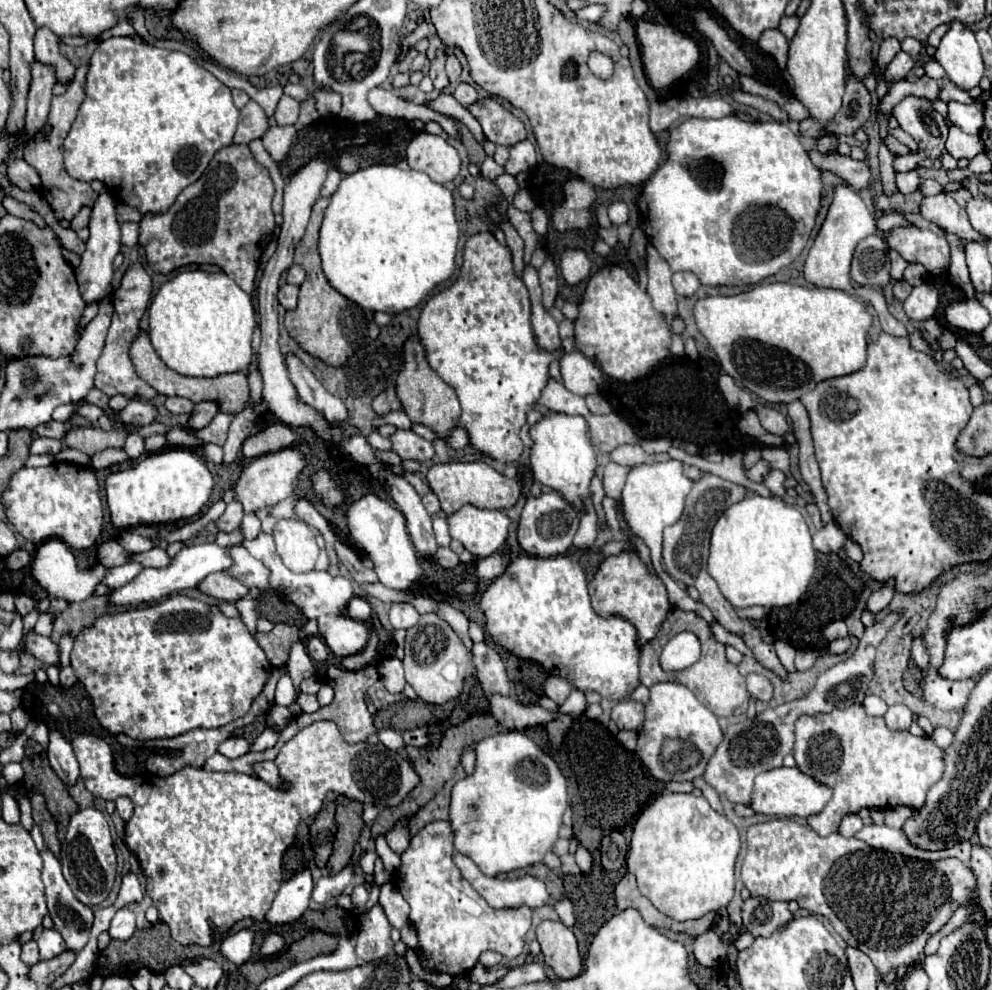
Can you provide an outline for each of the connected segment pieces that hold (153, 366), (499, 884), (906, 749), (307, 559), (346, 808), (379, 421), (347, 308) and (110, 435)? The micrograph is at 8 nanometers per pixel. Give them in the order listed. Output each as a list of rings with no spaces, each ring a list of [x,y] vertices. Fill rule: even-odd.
[[[140,332],[140,338],[136,342],[132,342],[130,358],[134,362],[134,368],[136,368],[138,376],[144,378],[152,388],[156,388],[164,396],[182,396],[182,398],[188,398],[194,404],[198,404],[198,402],[216,402],[218,412],[224,412],[224,414],[240,414],[250,402],[250,386],[248,386],[248,378],[246,378],[244,372],[224,374],[220,378],[188,378],[188,376],[176,374],[174,370],[170,370],[160,360],[160,356],[156,354],[154,346],[150,344],[150,338],[148,338],[146,332]]]
[[[454,854],[454,862],[460,868],[462,876],[472,884],[472,888],[488,902],[488,906],[496,910],[516,910],[522,906],[536,910],[546,906],[550,898],[544,882],[532,876],[524,876],[518,880],[498,880],[484,876],[478,866],[462,854]]]
[[[862,704],[812,718],[798,718],[794,744],[796,766],[816,782],[832,788],[832,800],[828,800],[822,812],[808,816],[806,822],[820,836],[828,836],[838,830],[846,814],[858,814],[862,808],[884,810],[886,806],[906,804],[918,810],[926,802],[928,788],[944,772],[942,752],[928,736],[918,738],[910,732],[890,730],[884,718],[868,716]]]
[[[282,518],[276,522],[274,542],[278,556],[292,572],[308,572],[318,558],[318,544],[314,528],[300,518]]]
[[[338,796],[336,800],[336,822],[338,822],[338,834],[334,840],[334,852],[328,860],[328,870],[332,874],[338,874],[342,868],[346,868],[352,860],[354,846],[358,842],[358,836],[364,828],[362,820],[362,804],[356,800],[348,800],[344,796]]]
[[[398,410],[398,412],[392,412],[392,414],[386,414],[386,416],[380,416],[372,422],[374,426],[382,426],[382,424],[394,424],[396,428],[404,428],[408,430],[410,428],[410,418],[404,410]]]
[[[328,198],[316,200],[312,208],[312,218],[308,224],[308,230],[300,244],[296,246],[294,262],[300,264],[306,270],[306,280],[300,286],[300,296],[298,296],[298,306],[294,310],[288,310],[284,316],[284,326],[288,334],[300,344],[304,352],[308,352],[314,358],[320,358],[328,366],[342,366],[346,360],[356,352],[360,344],[370,344],[378,338],[380,326],[374,322],[374,314],[370,310],[362,310],[358,304],[354,304],[356,314],[352,314],[352,302],[346,300],[340,292],[336,292],[328,280],[322,274],[320,268],[320,256],[318,256],[318,230],[322,224],[324,208],[328,206]],[[354,318],[354,322],[352,322]]]
[[[70,428],[64,438],[64,444],[68,448],[94,456],[96,452],[102,452],[108,448],[122,448],[124,440],[126,436],[120,430],[106,432],[102,428]]]

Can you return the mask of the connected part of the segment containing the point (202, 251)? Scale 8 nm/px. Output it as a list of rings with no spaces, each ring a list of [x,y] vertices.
[[[230,144],[216,152],[208,170],[202,174],[200,180],[186,186],[176,202],[164,214],[146,214],[140,222],[140,246],[146,250],[148,266],[168,276],[176,268],[190,266],[190,264],[216,264],[220,266],[246,294],[250,294],[256,315],[257,325],[260,324],[258,298],[256,298],[256,272],[260,266],[260,258],[272,238],[276,228],[274,212],[272,212],[272,198],[274,198],[274,182],[270,172],[254,160],[250,148],[246,144]]]

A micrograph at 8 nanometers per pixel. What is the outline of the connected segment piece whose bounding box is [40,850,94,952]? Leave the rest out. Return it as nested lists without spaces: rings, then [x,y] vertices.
[[[44,850],[42,854],[42,860],[44,860],[44,870],[42,870],[42,880],[44,880],[44,886],[46,886],[46,898],[48,898],[48,910],[50,910],[50,916],[54,920],[54,928],[62,934],[68,950],[72,952],[80,952],[86,942],[88,942],[88,934],[90,934],[90,926],[92,926],[92,910],[88,906],[84,906],[70,890],[68,882],[64,880],[62,876],[62,868],[60,868],[60,862],[52,856],[52,852]]]

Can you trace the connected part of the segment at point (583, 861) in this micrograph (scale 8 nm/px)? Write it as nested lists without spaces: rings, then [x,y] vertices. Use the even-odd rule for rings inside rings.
[[[578,846],[578,850],[576,850],[576,864],[580,866],[582,872],[590,872],[592,864],[594,864],[594,856],[584,846]]]

